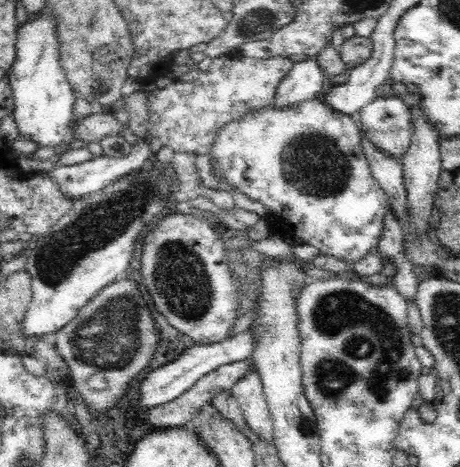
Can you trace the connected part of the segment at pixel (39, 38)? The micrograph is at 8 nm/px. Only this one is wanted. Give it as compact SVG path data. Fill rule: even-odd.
M47 4L18 28L16 36L16 62L7 72L15 103L13 113L18 133L34 142L38 148L60 148L69 136L73 122L74 91L61 65L59 40L55 20Z

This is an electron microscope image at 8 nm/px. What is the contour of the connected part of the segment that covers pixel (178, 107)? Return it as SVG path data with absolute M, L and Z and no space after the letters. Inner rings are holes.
M237 53L217 56L207 70L200 71L192 82L174 80L148 95L148 135L150 151L156 154L163 147L178 153L208 155L222 126L244 118L248 112L272 105L280 80L295 58L248 58Z

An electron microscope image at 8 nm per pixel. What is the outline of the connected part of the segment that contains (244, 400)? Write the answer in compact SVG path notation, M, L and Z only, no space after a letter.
M256 366L250 368L250 372L246 372L246 376L232 386L231 393L239 402L247 427L260 440L273 442L273 418L267 407L262 380Z

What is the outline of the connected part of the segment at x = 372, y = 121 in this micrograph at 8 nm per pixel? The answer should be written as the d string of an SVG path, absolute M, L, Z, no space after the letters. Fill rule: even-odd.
M377 97L355 115L368 141L384 154L402 160L409 150L414 117L401 97Z

